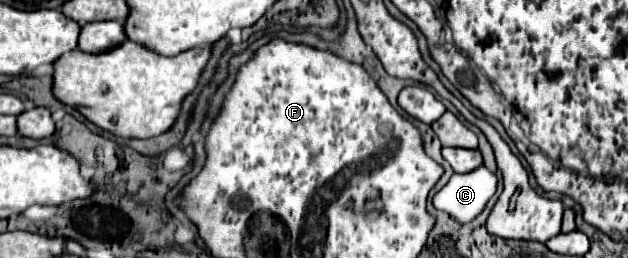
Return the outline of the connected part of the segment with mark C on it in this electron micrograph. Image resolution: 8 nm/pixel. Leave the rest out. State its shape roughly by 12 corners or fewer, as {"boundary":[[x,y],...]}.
{"boundary":[[485,166],[453,174],[435,194],[437,210],[473,222],[497,192]]}

